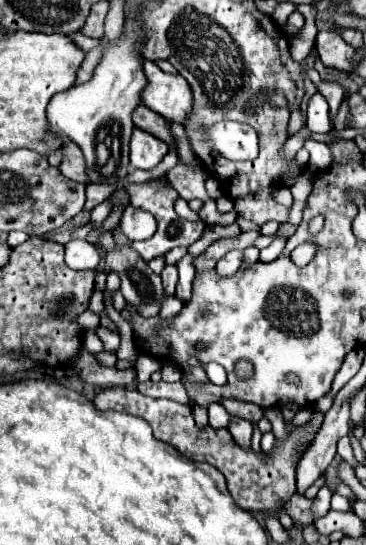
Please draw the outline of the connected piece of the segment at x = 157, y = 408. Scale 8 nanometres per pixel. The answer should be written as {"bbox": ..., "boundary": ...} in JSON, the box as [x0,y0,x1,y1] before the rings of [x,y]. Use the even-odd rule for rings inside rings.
{"bbox":[92,387,324,515],"boundary":[[[126,387],[100,389],[100,393],[94,397],[92,403],[100,411],[110,409],[110,411],[120,411],[120,413],[124,411],[124,413],[142,417],[152,427],[156,439],[160,439],[164,443],[170,443],[172,447],[176,447],[188,459],[206,461],[206,463],[214,465],[226,477],[228,491],[232,493],[234,501],[242,509],[252,511],[252,513],[264,513],[264,515],[274,515],[278,511],[278,507],[282,503],[286,503],[296,493],[296,465],[298,465],[298,459],[312,445],[314,435],[320,431],[320,425],[322,425],[322,419],[324,419],[324,413],[314,409],[312,419],[304,427],[294,427],[286,435],[286,439],[276,439],[276,445],[270,453],[256,453],[252,449],[244,449],[240,445],[236,445],[236,441],[232,439],[228,429],[214,429],[210,425],[198,427],[194,423],[190,405],[182,405],[182,403],[176,403],[176,401],[170,401],[170,399],[152,399],[152,397],[142,395],[136,389],[126,389]],[[306,435],[310,435],[310,439],[306,441],[304,449],[298,455],[300,441]]]}

